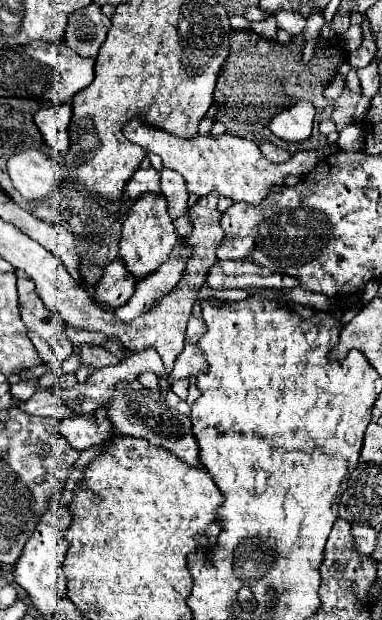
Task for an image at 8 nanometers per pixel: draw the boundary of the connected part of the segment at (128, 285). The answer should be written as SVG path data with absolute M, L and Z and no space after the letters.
M116 259L104 267L104 277L96 283L94 299L102 307L108 305L116 309L124 305L130 295L134 295L134 289L136 277L130 277L130 273L126 273L126 265L122 265L122 259Z

